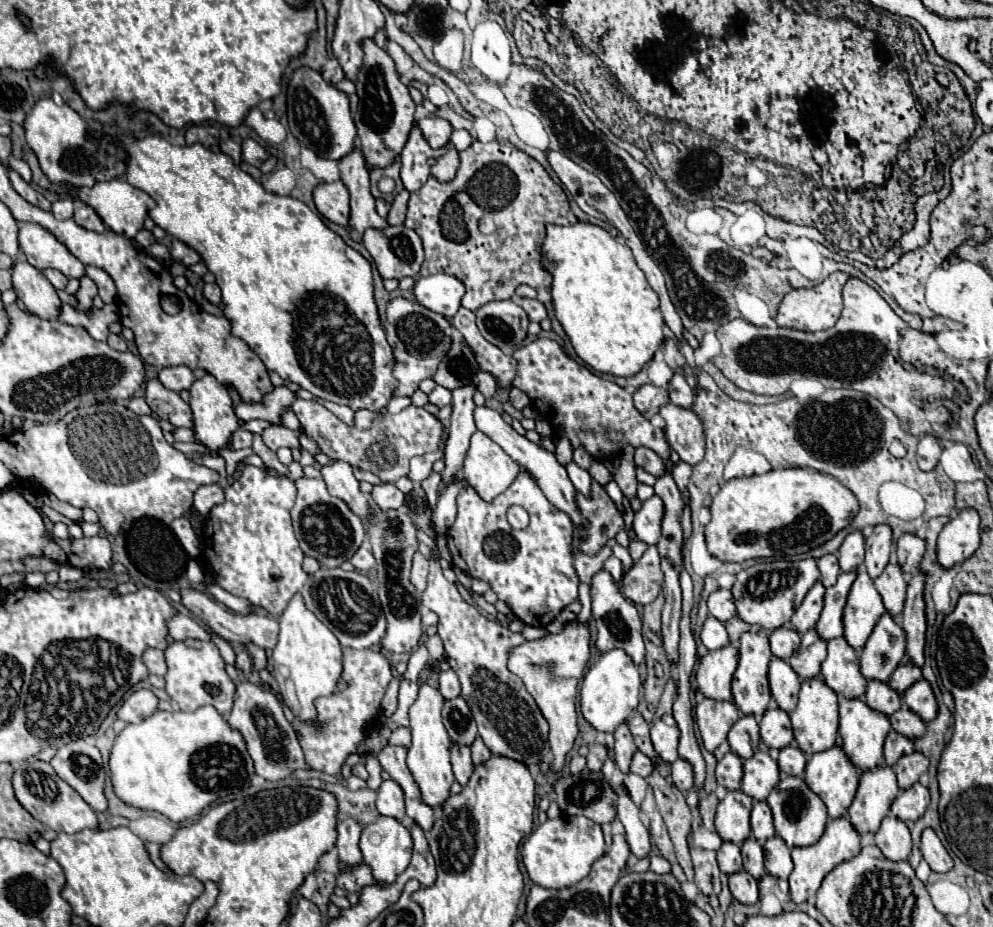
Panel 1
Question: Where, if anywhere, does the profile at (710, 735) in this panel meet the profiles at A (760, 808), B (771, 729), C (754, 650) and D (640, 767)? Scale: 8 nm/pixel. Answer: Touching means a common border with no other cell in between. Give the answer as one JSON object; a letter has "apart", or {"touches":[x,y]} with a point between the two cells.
{"A":"apart","B":"apart","C":{"touches":[736,707]},"D":"apart"}

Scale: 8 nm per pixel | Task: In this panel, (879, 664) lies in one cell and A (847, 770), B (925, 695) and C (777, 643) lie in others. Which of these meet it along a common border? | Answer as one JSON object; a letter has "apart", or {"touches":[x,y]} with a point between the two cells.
{"A":"apart","B":"apart","C":"apart"}

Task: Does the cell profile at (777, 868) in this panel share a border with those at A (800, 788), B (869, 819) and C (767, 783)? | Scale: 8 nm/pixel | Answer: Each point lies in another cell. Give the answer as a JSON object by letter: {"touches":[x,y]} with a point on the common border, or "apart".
{"A":{"touches":[783,841]},"B":"apart","C":"apart"}

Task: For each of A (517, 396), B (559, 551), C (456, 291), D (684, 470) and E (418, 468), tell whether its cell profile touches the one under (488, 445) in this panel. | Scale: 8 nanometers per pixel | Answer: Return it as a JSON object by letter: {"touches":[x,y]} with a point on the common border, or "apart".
{"A":"apart","B":{"touches":[498,494]},"C":"apart","D":"apart","E":"apart"}

